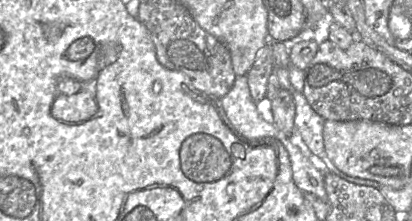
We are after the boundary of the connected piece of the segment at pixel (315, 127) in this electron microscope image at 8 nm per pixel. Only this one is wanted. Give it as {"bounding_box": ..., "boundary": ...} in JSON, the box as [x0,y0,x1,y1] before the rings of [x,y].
{"bounding_box":[272,67,384,191],"boundary":[[[274,67],[272,72],[276,72],[281,88],[289,91],[293,96],[296,108],[294,126],[309,150],[322,159],[331,173],[340,176],[341,179],[356,185],[370,186],[380,191],[380,188],[384,185],[373,180],[351,177],[335,166],[329,159],[324,146],[323,129],[325,119],[313,110],[303,93],[296,91],[292,86],[288,69]]]}

